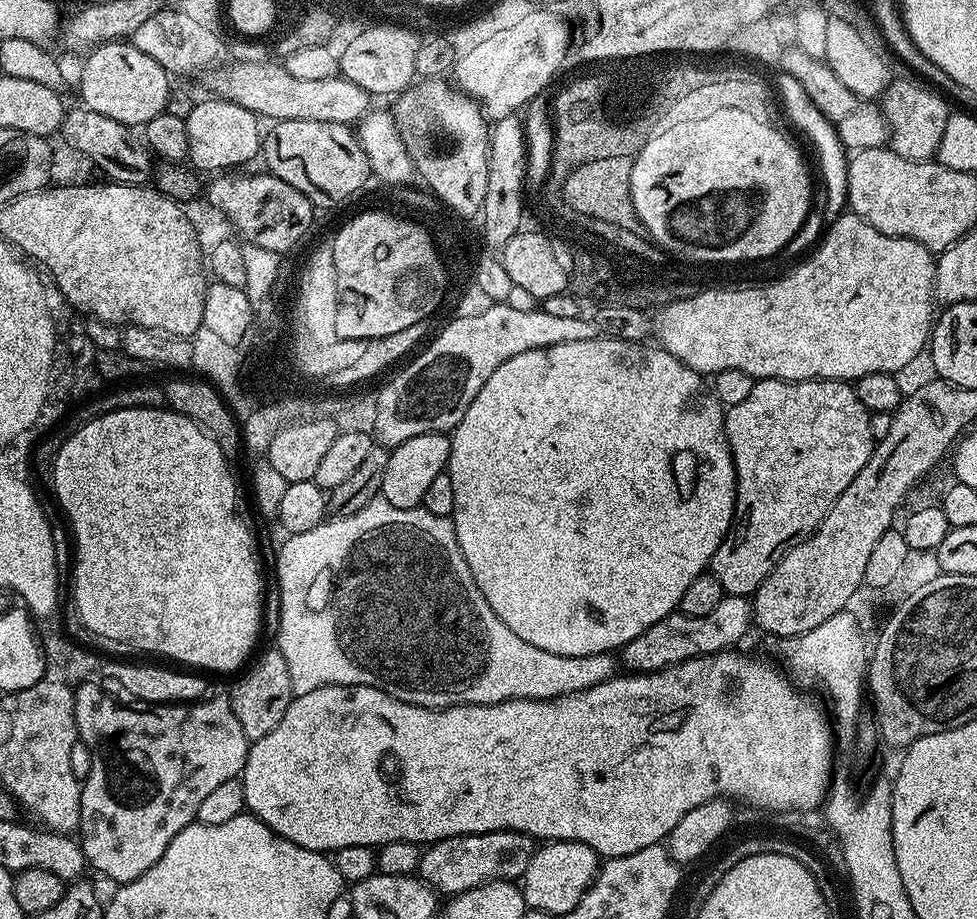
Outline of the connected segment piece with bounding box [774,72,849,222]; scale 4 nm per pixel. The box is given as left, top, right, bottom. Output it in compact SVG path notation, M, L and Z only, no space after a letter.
M779 73L774 84L778 93L782 98L782 104L786 110L789 120L814 144L814 148L818 154L818 164L822 174L822 180L826 190L826 220L833 221L837 217L843 215L847 207L848 198L848 152L844 144L838 138L837 131L830 125L829 120L814 102L810 101L810 96L806 94L806 90L802 89L802 84L798 82L792 75Z

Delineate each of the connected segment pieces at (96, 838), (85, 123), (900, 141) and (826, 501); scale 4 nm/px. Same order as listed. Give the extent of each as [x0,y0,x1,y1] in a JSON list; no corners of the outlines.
[[74,682,250,885],[58,106,154,184],[882,79,950,161],[710,380,874,597]]

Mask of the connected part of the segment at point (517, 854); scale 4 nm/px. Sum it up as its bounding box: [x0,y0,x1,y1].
[419,832,534,898]

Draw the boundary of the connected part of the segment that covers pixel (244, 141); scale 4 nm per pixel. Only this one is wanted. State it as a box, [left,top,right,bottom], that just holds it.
[186,98,262,174]

